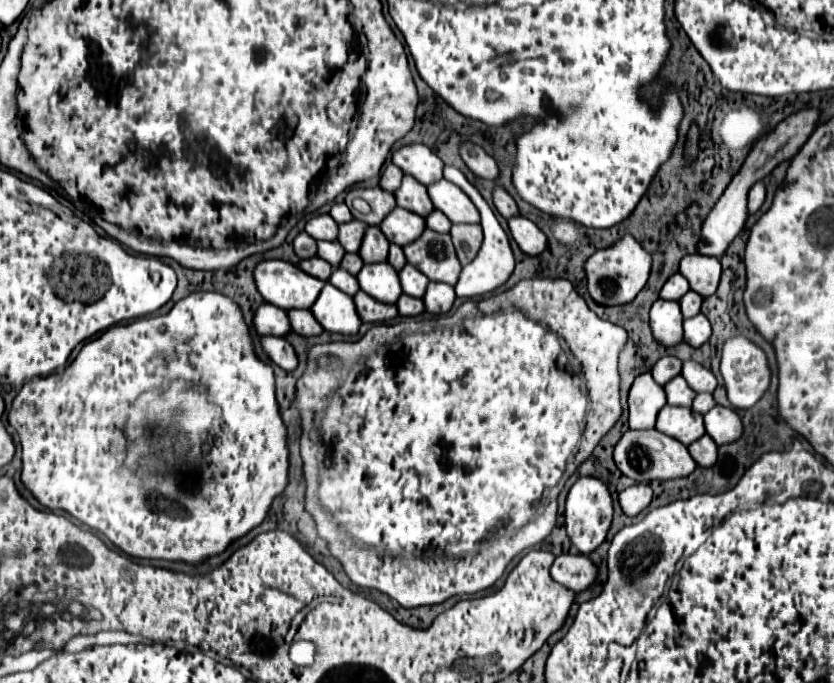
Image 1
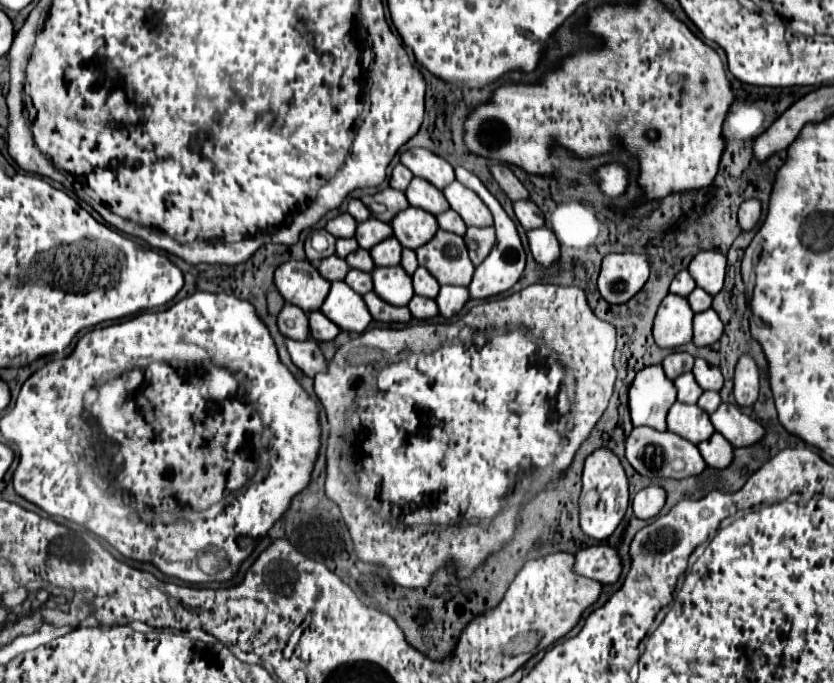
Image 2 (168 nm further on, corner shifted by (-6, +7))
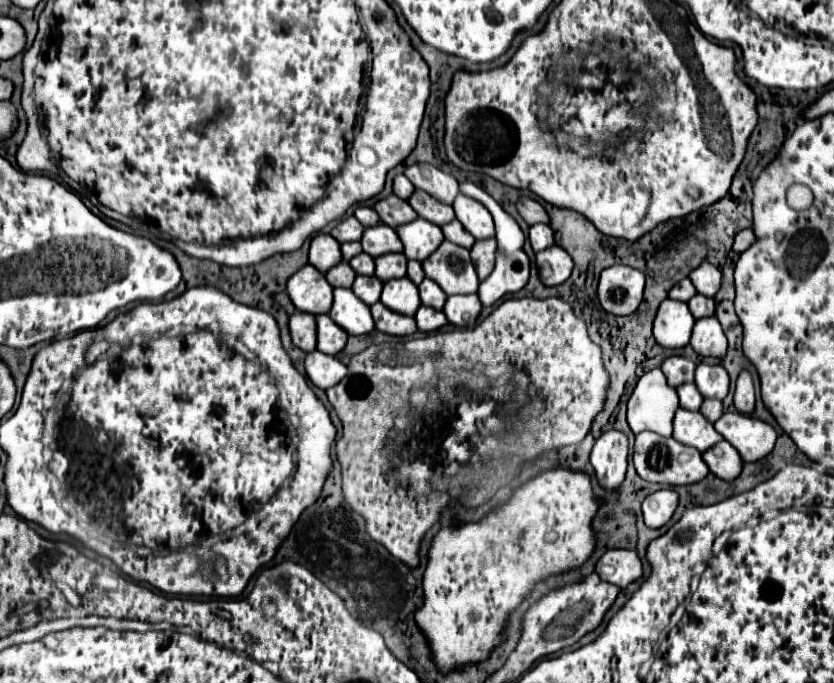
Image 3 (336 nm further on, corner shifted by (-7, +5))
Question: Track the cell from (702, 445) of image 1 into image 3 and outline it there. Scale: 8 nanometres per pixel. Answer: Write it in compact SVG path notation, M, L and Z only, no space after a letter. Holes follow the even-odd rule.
M721 441L721 443L713 445L711 449L707 449L703 453L703 459L705 459L707 467L717 477L721 477L725 481L731 481L733 477L737 477L737 473L741 473L743 459L737 453L737 449L731 443L727 443L727 441Z

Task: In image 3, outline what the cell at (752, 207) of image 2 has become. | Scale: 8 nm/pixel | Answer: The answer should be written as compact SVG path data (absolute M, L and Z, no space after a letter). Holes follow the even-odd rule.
M747 227L747 229L741 229L737 235L735 235L735 243L733 243L733 251L737 251L737 253L743 253L745 249L749 249L753 243L757 241L757 237L755 237L755 233L753 233L753 229L751 227Z

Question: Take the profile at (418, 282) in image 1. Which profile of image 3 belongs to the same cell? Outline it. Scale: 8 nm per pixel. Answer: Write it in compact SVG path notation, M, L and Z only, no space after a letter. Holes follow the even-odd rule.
M425 277L419 285L419 295L421 295L421 303L429 305L433 309L443 309L447 295L441 293L441 287L433 281L429 281L429 277Z

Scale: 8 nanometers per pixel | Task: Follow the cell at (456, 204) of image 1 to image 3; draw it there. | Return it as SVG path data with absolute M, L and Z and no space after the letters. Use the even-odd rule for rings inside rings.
M459 193L453 201L455 217L461 221L461 225L475 237L475 239L489 239L495 237L495 227L493 227L493 217L487 211L485 205L479 201Z

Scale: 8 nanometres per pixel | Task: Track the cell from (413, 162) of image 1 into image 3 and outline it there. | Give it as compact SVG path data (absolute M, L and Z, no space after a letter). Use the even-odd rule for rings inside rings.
M415 163L405 167L407 179L417 187L427 191L431 197L435 197L441 203L453 203L453 199L459 193L457 179L449 173L443 173L431 163Z

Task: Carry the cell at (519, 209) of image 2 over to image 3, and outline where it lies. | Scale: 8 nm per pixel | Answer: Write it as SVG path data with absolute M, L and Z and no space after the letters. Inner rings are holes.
M535 223L529 229L529 239L531 239L533 251L541 251L541 249L553 245L553 231L545 223Z

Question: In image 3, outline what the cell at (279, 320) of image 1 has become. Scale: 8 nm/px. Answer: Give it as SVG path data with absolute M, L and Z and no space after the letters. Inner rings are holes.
M295 311L289 317L289 331L291 331L291 339L293 343L303 349L305 353L313 351L317 345L317 329L315 329L315 315L303 313L303 311Z

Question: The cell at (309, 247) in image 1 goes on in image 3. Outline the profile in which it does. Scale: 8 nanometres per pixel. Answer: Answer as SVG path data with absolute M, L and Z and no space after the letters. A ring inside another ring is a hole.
M319 233L311 239L311 249L309 249L309 263L319 269L321 273L329 271L333 265L337 265L341 261L341 249L339 243L327 235L327 233Z

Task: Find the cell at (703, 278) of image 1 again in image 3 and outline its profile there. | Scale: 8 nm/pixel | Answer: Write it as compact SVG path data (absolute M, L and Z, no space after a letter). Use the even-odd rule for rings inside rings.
M705 261L701 263L697 269L693 269L689 273L689 279L693 281L697 293L705 295L705 297L715 297L715 293L721 289L721 279L723 279L723 273L717 265Z

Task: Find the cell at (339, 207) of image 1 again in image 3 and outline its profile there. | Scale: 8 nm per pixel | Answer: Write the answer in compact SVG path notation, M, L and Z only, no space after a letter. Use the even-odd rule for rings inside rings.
M357 207L355 209L355 217L361 221L363 227L371 227L371 225L379 223L379 215L371 207Z

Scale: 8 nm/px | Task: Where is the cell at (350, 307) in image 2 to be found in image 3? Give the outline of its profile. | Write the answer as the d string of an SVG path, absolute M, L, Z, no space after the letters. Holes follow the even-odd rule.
M337 287L333 291L333 307L329 317L349 335L367 335L375 329L369 305L365 305L351 289Z

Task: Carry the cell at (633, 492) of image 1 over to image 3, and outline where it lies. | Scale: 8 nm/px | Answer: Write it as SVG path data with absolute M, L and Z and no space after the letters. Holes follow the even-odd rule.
M661 489L661 491L647 495L643 501L645 525L653 527L653 529L665 525L671 519L671 515L675 513L677 501L679 501L679 497L673 489Z

